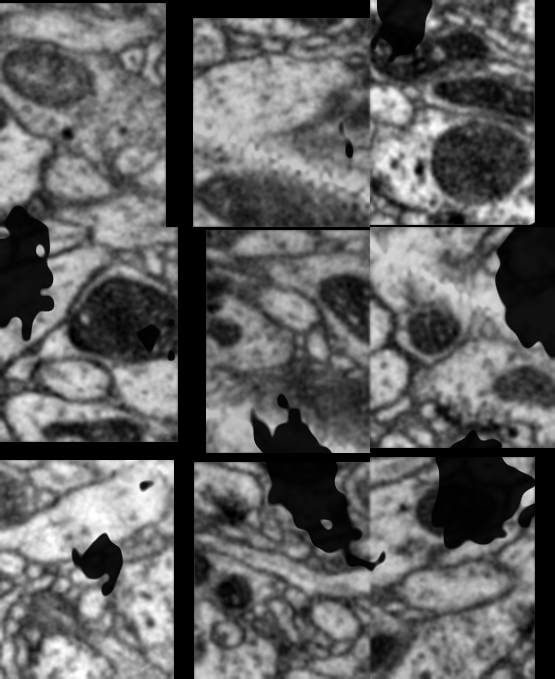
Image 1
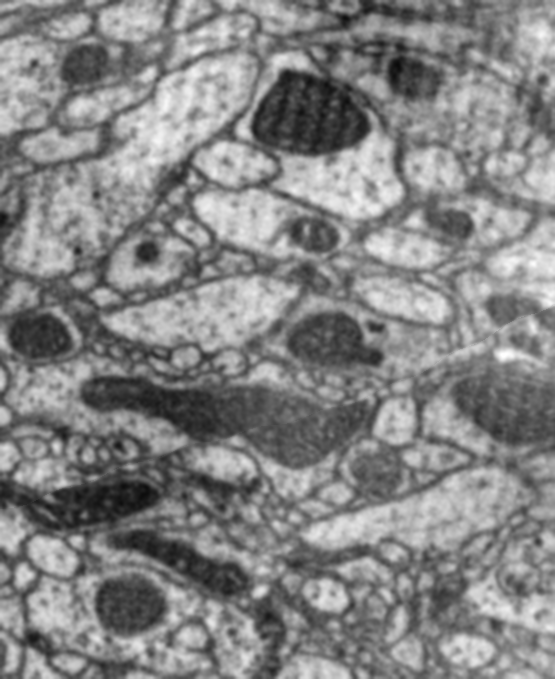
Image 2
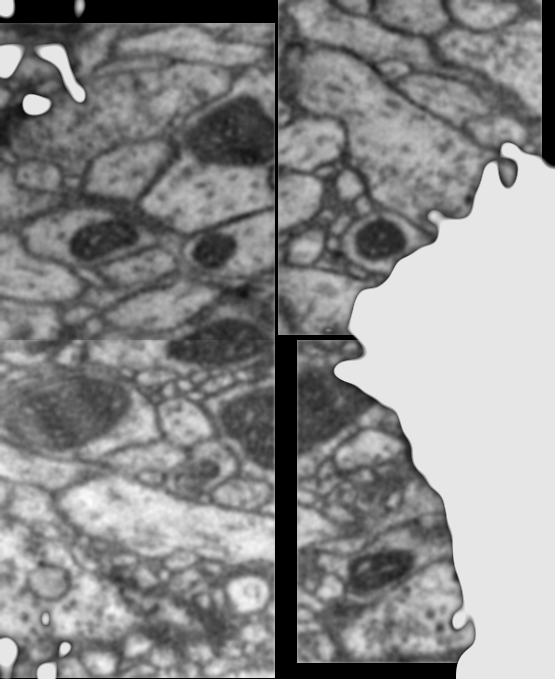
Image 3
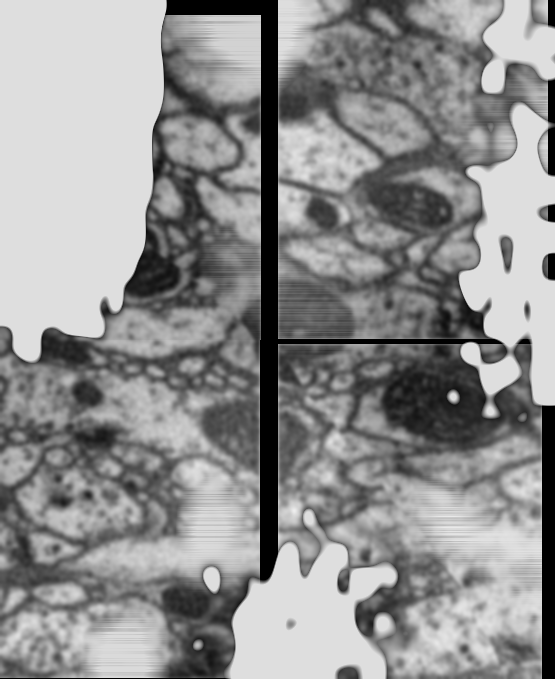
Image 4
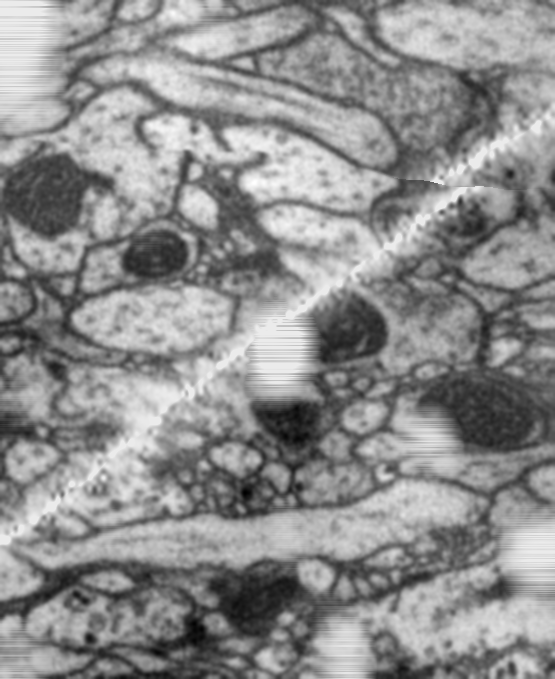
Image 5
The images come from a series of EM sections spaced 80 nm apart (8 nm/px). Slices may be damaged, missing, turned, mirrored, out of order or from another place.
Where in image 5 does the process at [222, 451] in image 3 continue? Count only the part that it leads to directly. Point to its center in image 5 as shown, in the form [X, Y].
[336, 445]

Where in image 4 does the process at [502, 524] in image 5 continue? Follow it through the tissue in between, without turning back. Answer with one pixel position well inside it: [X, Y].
[475, 499]

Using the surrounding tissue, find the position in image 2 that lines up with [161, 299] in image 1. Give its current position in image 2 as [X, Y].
[346, 94]

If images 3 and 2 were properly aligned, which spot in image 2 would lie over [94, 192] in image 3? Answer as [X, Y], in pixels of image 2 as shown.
[440, 176]

